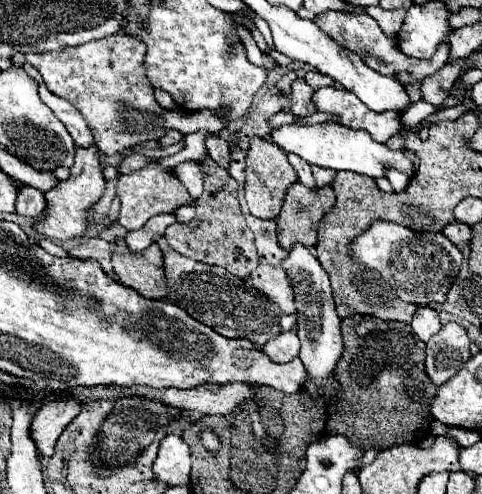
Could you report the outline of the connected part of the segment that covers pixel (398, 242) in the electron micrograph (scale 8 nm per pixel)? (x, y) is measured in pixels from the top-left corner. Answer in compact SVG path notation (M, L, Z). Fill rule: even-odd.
M374 221L366 233L356 237L352 255L354 261L376 269L396 289L398 297L416 305L442 303L462 263L462 253L442 233L414 233L412 229L386 221Z

